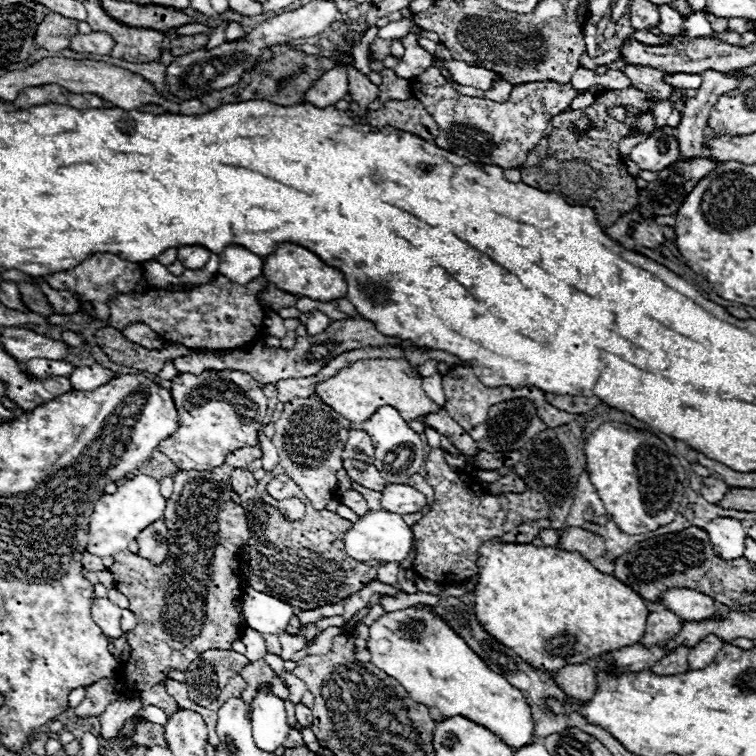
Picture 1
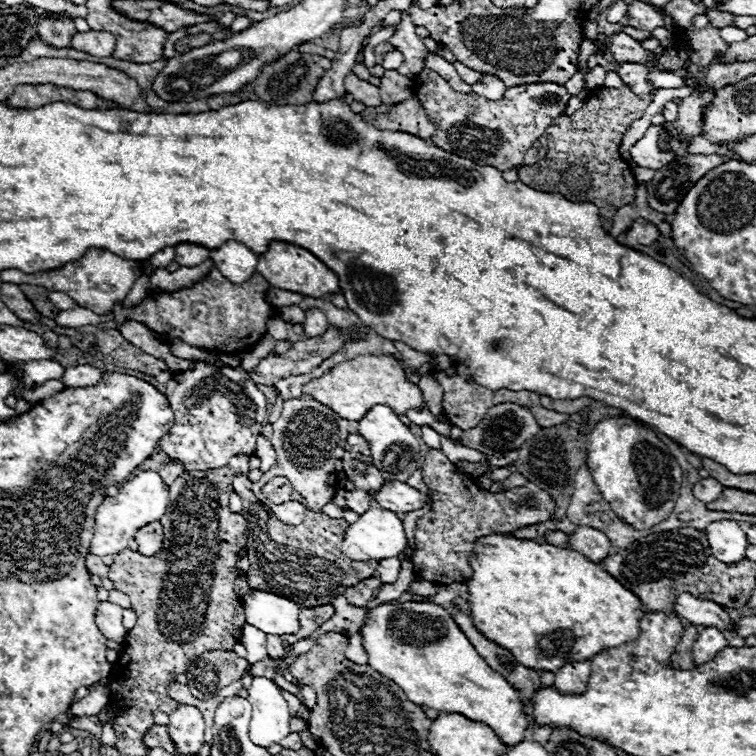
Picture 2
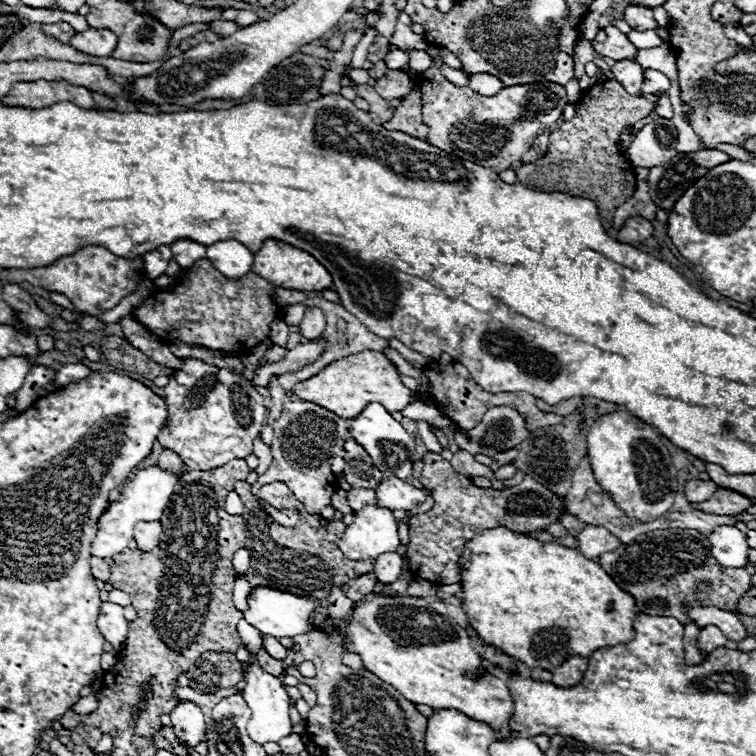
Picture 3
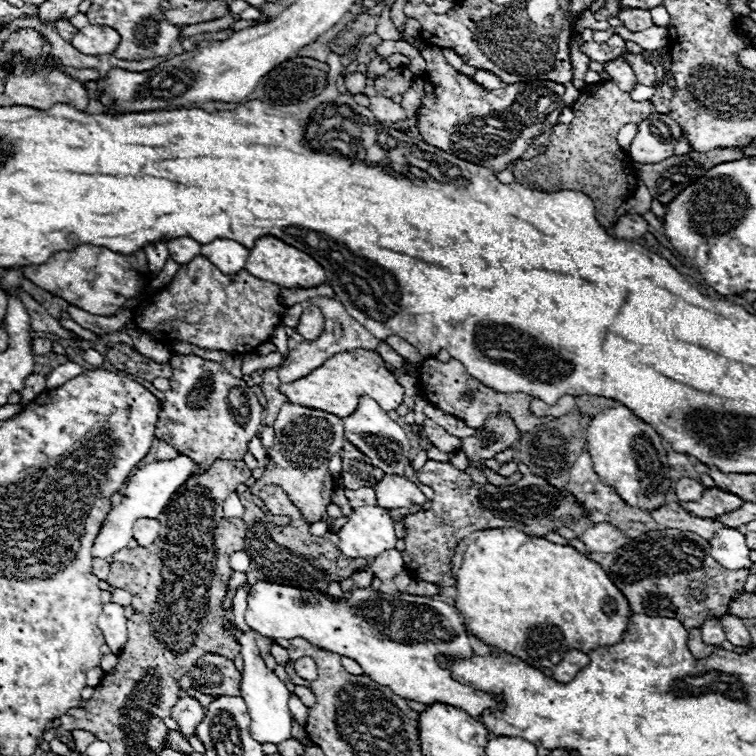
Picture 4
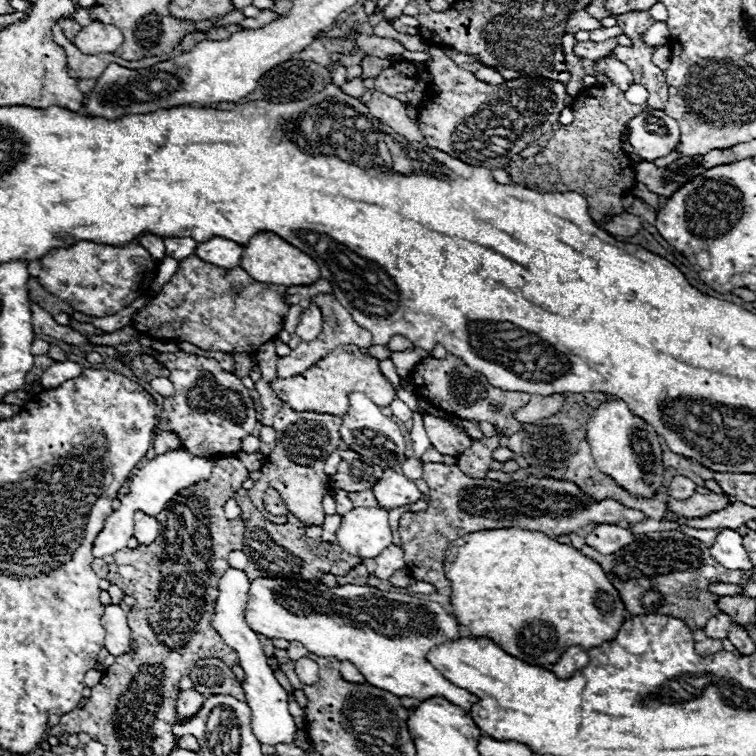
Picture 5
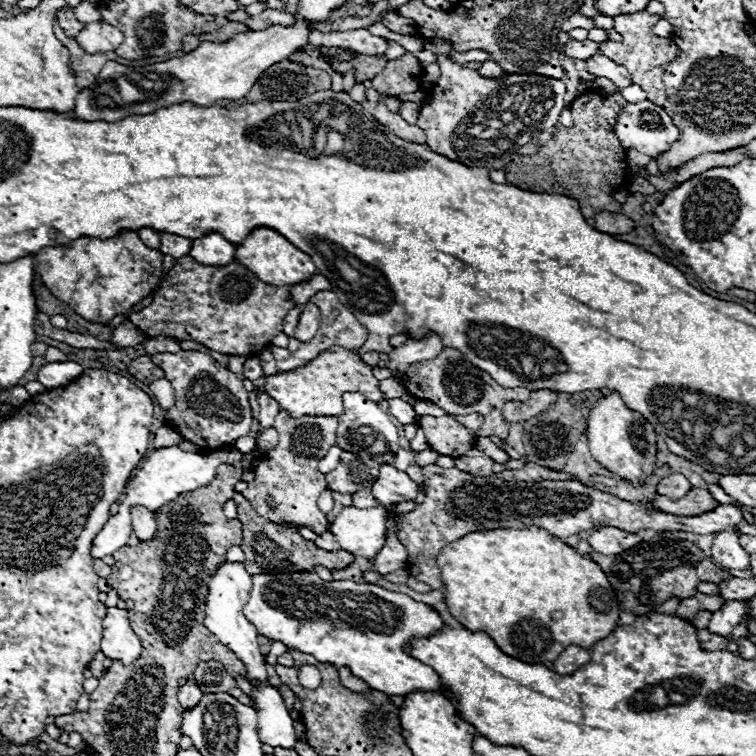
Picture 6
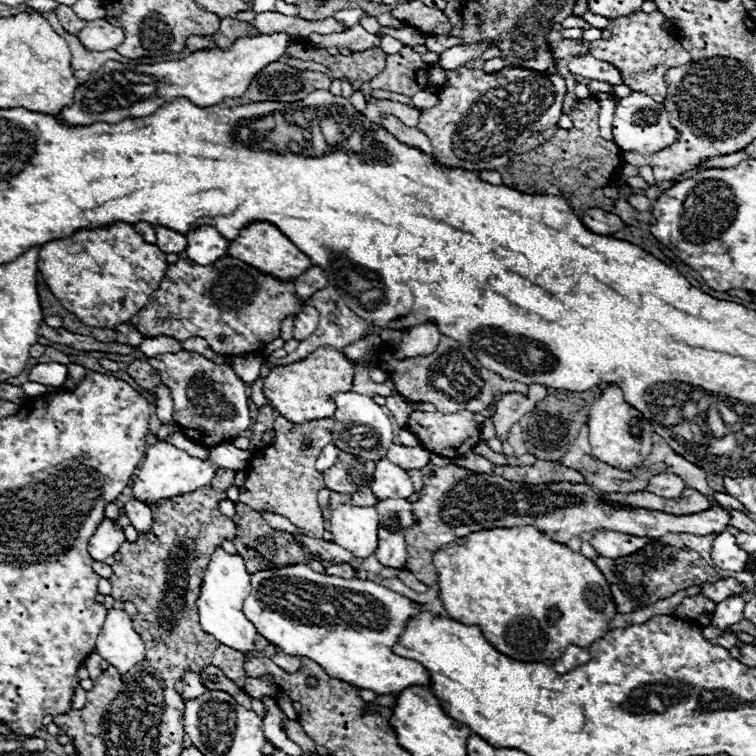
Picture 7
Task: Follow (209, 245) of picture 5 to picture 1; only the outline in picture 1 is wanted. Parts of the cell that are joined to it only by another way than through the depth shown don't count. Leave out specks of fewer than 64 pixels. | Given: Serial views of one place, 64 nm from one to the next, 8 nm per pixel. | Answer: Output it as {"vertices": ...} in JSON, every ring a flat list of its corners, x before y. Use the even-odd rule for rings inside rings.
{"vertices":[[230,244,230,248,224,248,218,258,218,272,236,284,246,284,256,276,262,276,262,258,246,252,246,248,238,248,238,244]]}

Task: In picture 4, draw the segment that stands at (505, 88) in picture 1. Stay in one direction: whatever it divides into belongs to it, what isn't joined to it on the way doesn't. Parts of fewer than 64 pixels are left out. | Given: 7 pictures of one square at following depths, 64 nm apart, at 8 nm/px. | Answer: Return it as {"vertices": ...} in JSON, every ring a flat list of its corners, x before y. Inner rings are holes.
{"vertices":[[476,70,476,74,472,76,480,86,484,86,486,90,494,90,494,88,502,88,502,80,498,76,494,76,492,72,486,72,486,70]]}

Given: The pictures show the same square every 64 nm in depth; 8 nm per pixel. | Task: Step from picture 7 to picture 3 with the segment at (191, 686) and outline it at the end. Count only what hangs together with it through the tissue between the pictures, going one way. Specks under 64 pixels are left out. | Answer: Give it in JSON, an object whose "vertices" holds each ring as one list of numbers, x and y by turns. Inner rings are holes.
{"vertices":[[184,700,174,708,174,712,170,712,170,718,174,724,172,728,176,736,184,746,194,748,198,742,204,742,206,724,204,724,204,714,198,708,198,704]]}

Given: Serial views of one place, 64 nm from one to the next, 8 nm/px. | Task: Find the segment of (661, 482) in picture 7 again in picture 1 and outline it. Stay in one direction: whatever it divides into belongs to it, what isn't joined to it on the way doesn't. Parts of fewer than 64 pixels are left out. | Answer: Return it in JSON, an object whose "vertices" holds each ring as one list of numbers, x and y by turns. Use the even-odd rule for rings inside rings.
{"vertices":[[708,476,708,478,702,480,700,494,702,494,708,502,718,502,718,500,724,498,724,494,726,494,728,488,730,488,730,486,726,486,722,480,718,480,718,478,714,478,714,476]]}

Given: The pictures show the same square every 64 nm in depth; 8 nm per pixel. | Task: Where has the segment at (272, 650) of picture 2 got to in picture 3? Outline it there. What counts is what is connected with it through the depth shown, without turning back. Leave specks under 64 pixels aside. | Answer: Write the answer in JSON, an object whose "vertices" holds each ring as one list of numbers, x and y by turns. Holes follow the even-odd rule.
{"vertices":[[271,636,264,637,264,645,267,652,277,660,284,660,287,657,287,649,280,643,279,639]]}

